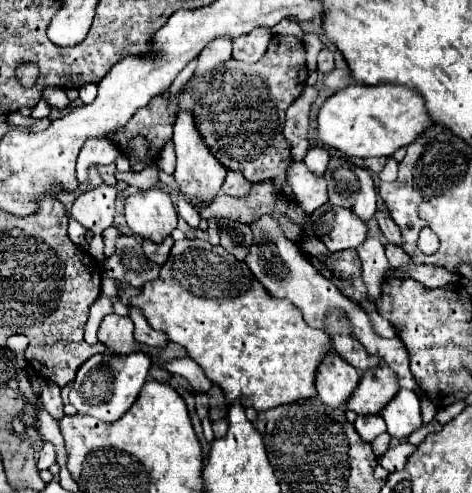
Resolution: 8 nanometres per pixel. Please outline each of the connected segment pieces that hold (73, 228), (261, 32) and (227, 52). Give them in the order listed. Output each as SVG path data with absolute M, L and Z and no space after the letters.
M69 218L69 238L79 248L85 244L85 228L75 218Z
M255 28L253 32L239 36L233 40L233 58L243 62L257 62L265 54L269 40L271 40L269 28Z
M221 36L221 38L209 42L203 48L203 52L199 54L199 64L197 64L195 76L203 76L207 72L213 72L213 68L227 62L229 58L231 58L231 38Z

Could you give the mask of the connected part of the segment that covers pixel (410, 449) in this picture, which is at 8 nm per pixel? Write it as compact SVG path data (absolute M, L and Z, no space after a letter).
M401 442L401 444L389 448L389 450L381 456L379 462L381 462L381 466L383 466L385 470L395 472L395 470L401 470L401 468L405 466L407 458L409 458L413 452L415 452L415 446L413 446L413 444L409 444L409 442Z

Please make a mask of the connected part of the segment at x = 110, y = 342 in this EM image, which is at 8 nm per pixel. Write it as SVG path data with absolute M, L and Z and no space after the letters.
M117 314L105 316L99 328L99 342L107 346L107 354L125 356L131 352L143 352L143 344L133 338L133 322Z

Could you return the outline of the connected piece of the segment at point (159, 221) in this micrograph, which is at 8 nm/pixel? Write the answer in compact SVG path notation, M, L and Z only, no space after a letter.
M161 188L137 190L127 196L127 224L135 236L151 242L165 240L177 228L177 210Z

